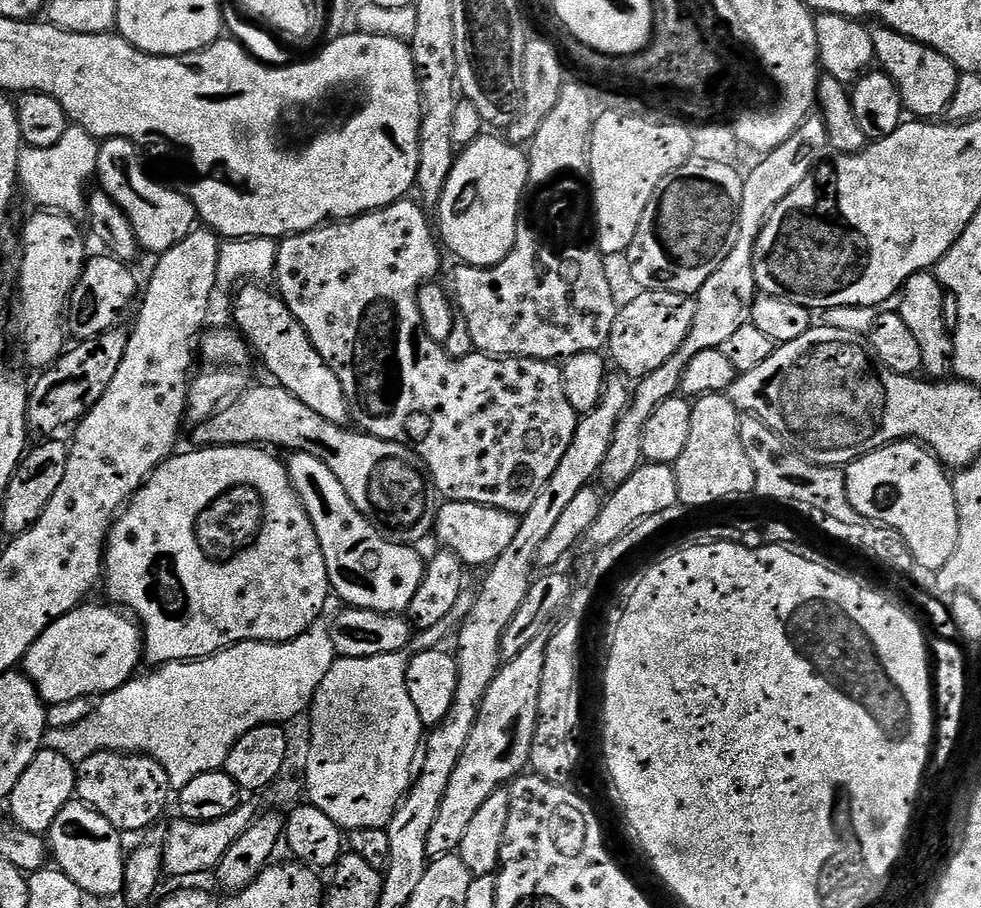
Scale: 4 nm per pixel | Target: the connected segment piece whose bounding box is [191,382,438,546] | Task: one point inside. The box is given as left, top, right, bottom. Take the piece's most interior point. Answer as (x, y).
(389, 485)

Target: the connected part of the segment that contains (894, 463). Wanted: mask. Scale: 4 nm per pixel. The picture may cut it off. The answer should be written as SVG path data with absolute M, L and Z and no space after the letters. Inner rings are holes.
M897 440L874 450L847 465L844 481L854 510L898 530L905 546L926 570L937 573L950 562L958 546L958 506L949 473L923 444Z

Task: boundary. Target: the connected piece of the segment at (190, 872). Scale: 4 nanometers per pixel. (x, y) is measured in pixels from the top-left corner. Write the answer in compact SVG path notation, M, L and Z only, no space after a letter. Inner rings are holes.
M248 802L241 803L234 814L226 814L226 818L218 818L214 822L194 822L176 818L168 828L168 833L162 839L164 854L164 871L171 876L200 876L203 872L211 873L218 866L218 862L246 834L246 830L258 815L258 808Z

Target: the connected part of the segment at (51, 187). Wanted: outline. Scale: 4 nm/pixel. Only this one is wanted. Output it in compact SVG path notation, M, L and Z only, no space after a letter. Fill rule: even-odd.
M70 126L62 134L62 142L54 146L35 149L36 156L36 200L41 209L58 212L61 216L80 218L86 212L86 191L84 187L96 175L96 159L100 144L97 137L90 135L85 128Z

